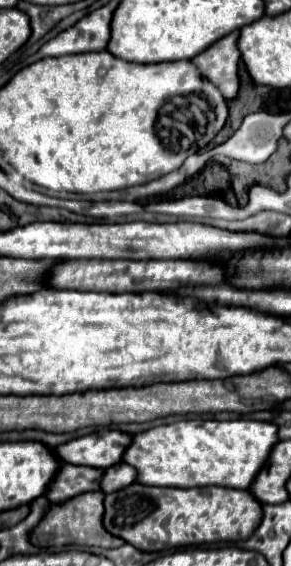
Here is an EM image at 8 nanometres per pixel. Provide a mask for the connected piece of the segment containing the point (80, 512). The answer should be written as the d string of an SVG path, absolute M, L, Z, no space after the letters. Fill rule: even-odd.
M95 491L95 493L81 493L61 505L53 505L45 519L35 527L31 533L31 543L41 547L41 545L89 545L89 547L121 547L125 545L123 539L107 533L103 527L103 499L105 495Z

